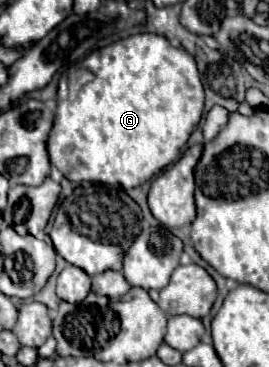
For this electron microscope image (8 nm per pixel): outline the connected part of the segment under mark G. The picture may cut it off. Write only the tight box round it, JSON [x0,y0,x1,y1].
[47,34,205,190]

